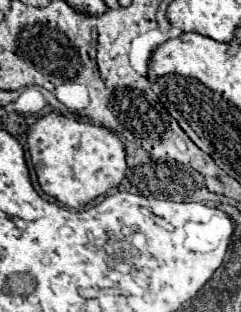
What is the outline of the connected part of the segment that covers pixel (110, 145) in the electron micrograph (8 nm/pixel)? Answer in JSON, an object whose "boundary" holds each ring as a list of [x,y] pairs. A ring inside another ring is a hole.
{"boundary":[[[51,112],[29,126],[27,144],[41,190],[61,204],[83,208],[125,178],[125,146],[121,138],[93,122]]]}

